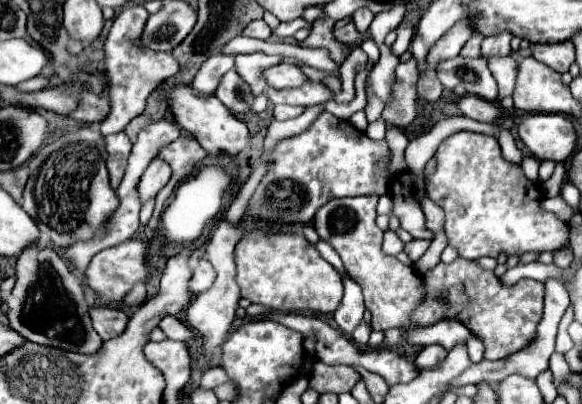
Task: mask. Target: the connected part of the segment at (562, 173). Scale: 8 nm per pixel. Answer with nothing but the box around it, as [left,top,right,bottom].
[542,162,566,198]

